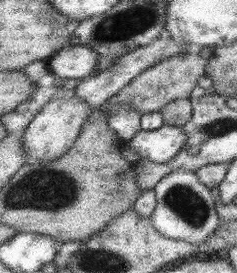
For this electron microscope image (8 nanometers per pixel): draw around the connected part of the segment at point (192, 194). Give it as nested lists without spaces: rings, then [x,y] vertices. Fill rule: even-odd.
[[[174,170],[162,177],[152,191],[155,196],[155,209],[149,217],[152,227],[159,235],[198,246],[205,243],[218,228],[219,218],[215,211],[211,189],[200,184],[194,172]]]

